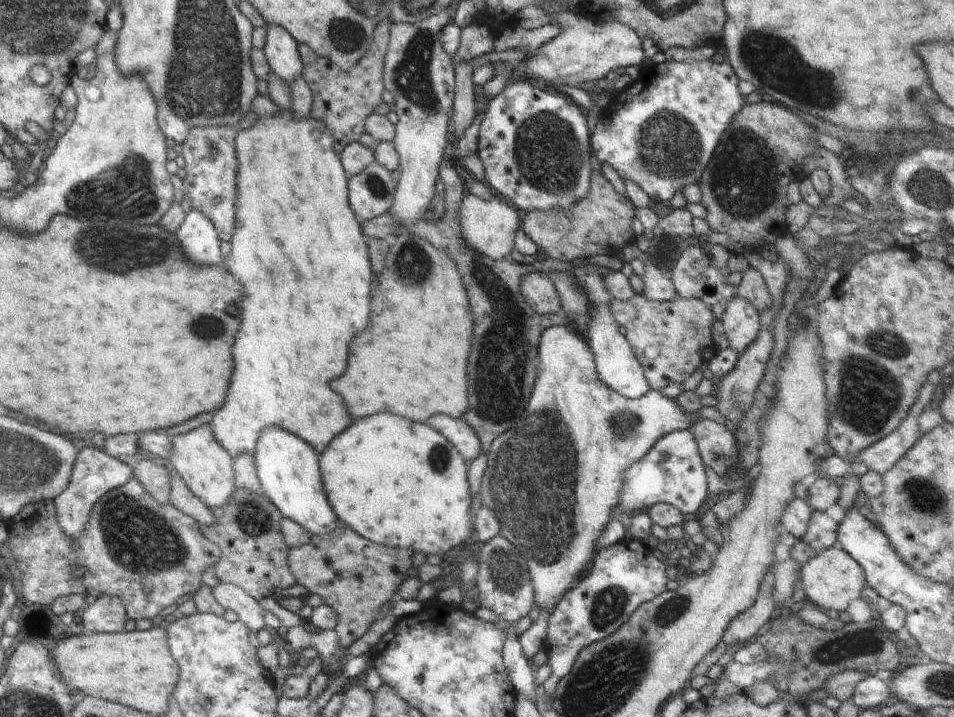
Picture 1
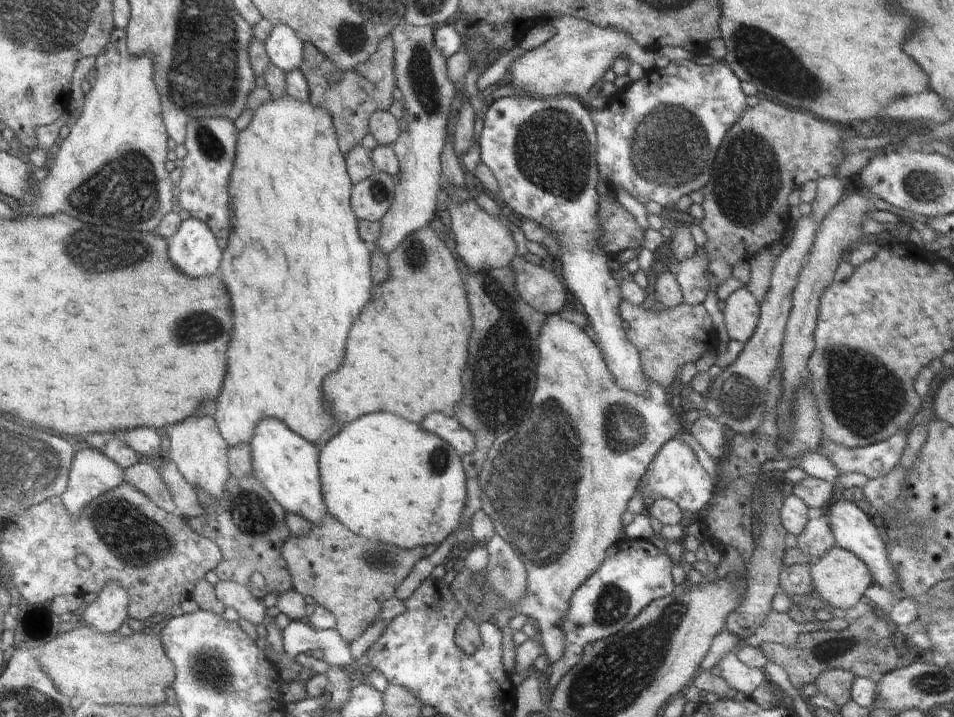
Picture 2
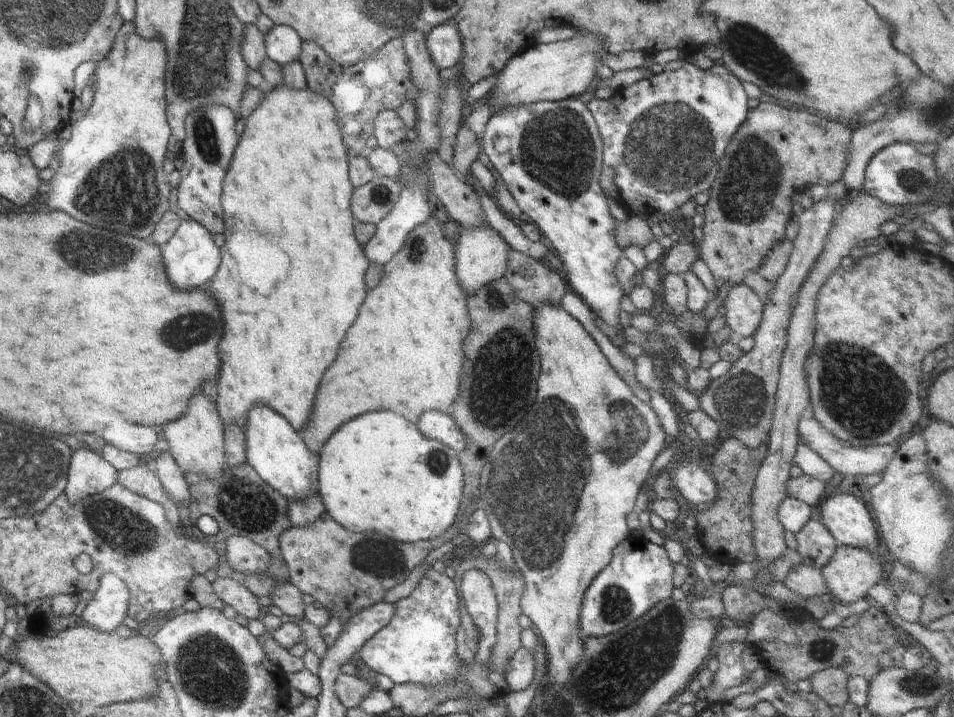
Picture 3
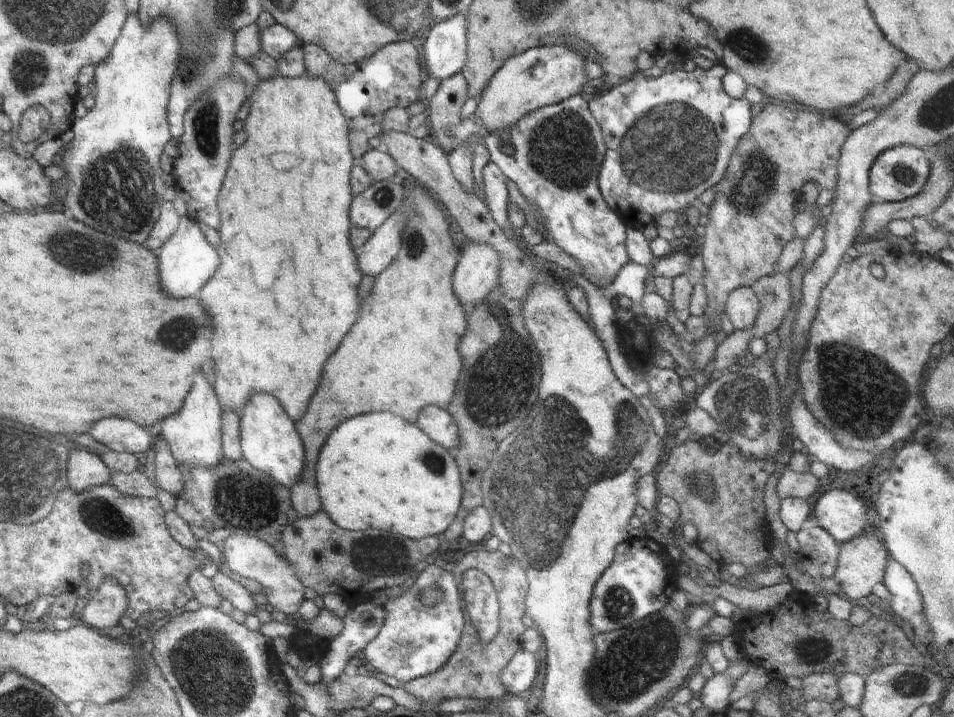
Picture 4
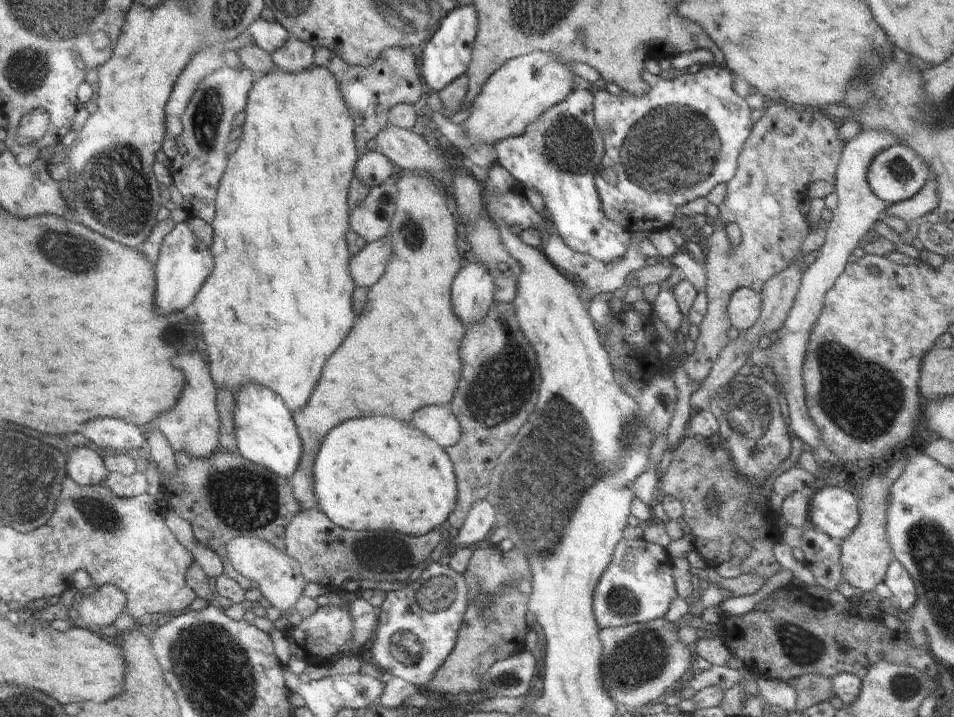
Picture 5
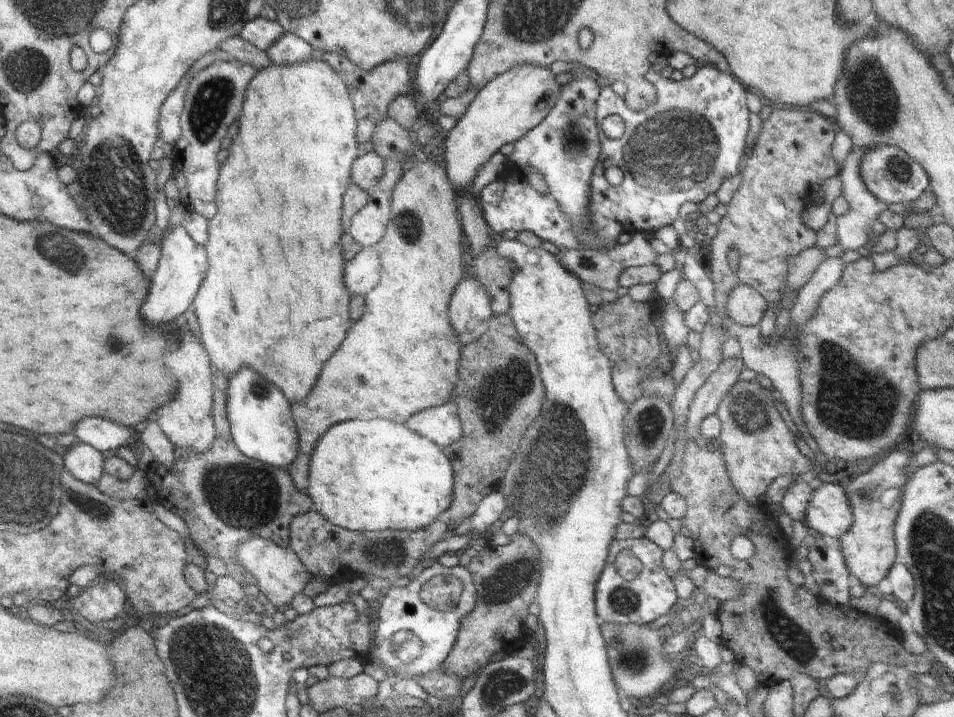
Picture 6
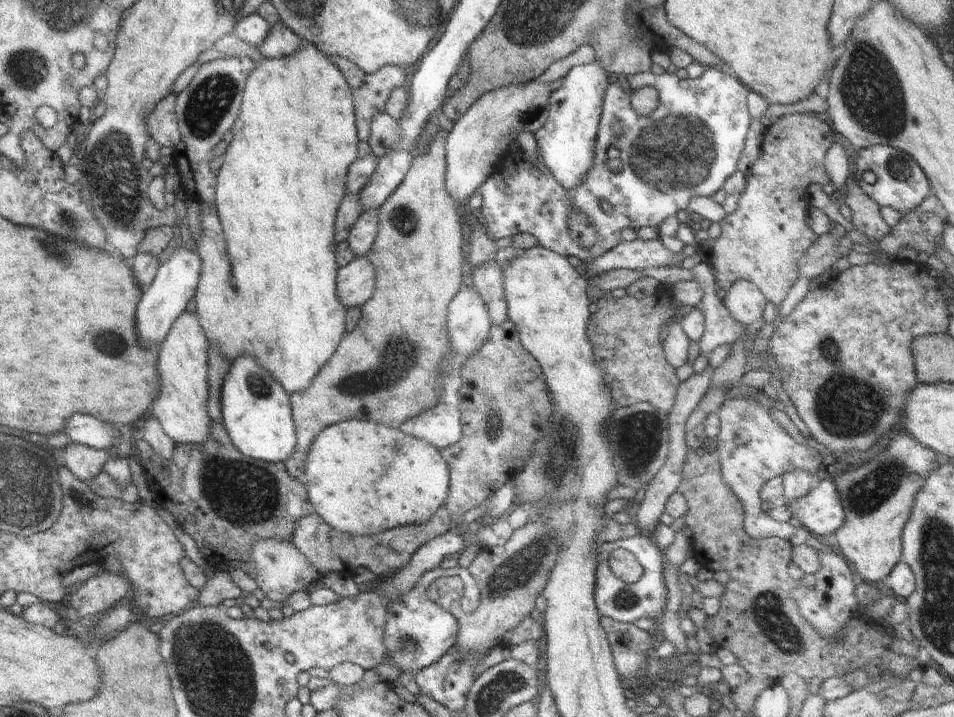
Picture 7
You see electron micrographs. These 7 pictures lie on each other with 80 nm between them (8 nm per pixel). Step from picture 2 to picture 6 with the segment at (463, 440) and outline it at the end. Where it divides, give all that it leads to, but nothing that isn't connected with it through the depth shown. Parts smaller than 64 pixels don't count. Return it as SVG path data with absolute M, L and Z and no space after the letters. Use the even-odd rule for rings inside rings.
M452 398L443 406L416 412L405 426L428 438L443 450L449 445L458 443L462 438L463 429L457 413L457 404Z

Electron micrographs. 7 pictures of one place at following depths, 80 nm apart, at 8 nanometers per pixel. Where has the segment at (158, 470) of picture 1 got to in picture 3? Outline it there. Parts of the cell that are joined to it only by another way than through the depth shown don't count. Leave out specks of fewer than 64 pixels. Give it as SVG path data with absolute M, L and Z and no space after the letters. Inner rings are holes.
M136 465L134 468L119 471L118 483L130 492L149 498L151 501L160 502L166 510L168 522L186 536L185 528L179 519L178 505L170 500L159 478L147 466Z

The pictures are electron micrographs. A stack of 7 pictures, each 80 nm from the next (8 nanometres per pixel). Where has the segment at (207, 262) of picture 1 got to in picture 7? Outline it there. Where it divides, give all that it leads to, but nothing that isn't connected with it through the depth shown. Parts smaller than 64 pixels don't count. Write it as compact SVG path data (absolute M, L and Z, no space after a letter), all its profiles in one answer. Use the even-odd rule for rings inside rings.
M182 244L163 264L159 264L156 276L143 292L137 308L136 330L140 330L140 342L144 342L144 346L160 348L167 341L171 327L186 312L188 302L195 298L202 272L203 259L199 252Z

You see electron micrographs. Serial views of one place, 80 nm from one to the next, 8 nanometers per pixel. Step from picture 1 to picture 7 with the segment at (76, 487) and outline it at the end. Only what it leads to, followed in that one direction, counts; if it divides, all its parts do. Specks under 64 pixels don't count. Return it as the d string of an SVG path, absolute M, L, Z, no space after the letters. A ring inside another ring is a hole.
M68 443L65 449L61 457L62 465L70 470L76 479L88 484L103 473L110 460L106 451L79 443Z

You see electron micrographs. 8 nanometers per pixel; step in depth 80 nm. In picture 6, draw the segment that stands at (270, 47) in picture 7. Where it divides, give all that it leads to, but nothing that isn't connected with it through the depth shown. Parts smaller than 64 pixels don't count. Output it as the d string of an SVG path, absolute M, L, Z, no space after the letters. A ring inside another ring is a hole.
M285 32L274 44L270 45L265 52L270 62L276 66L292 66L306 60L312 60L316 52L296 34Z

